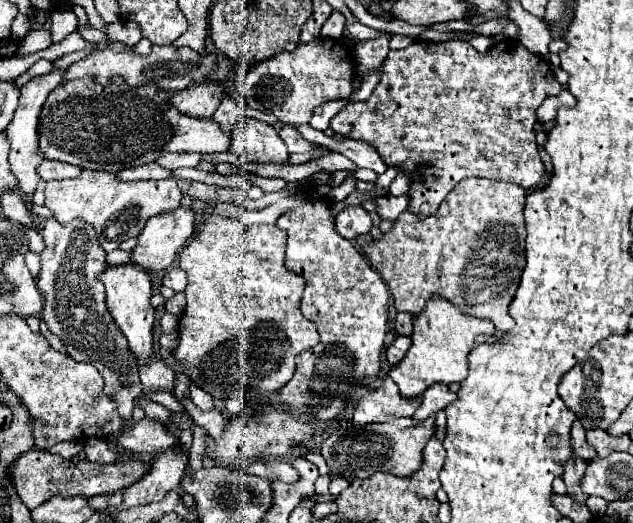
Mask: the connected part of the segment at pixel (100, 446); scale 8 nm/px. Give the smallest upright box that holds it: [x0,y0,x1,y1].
[84,437,118,463]

